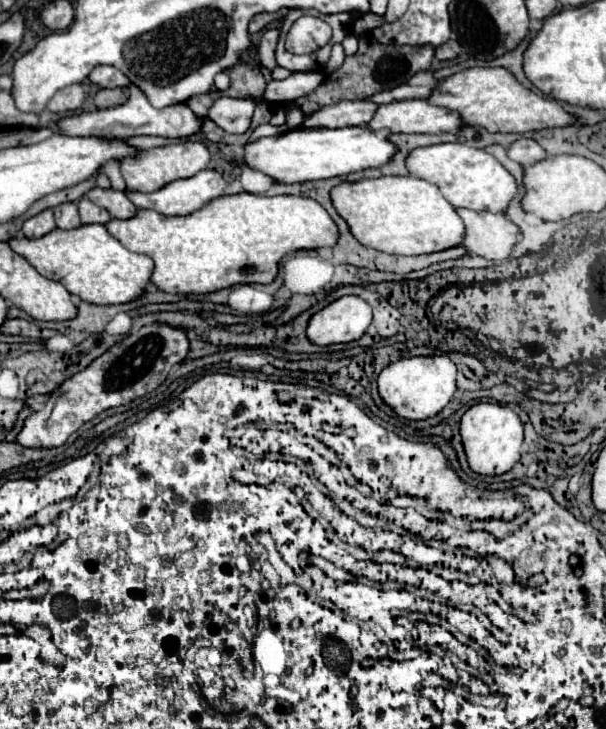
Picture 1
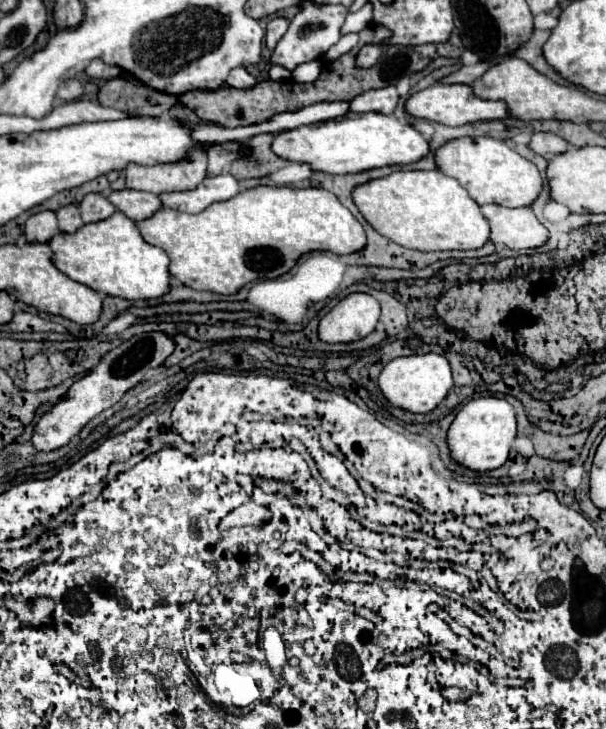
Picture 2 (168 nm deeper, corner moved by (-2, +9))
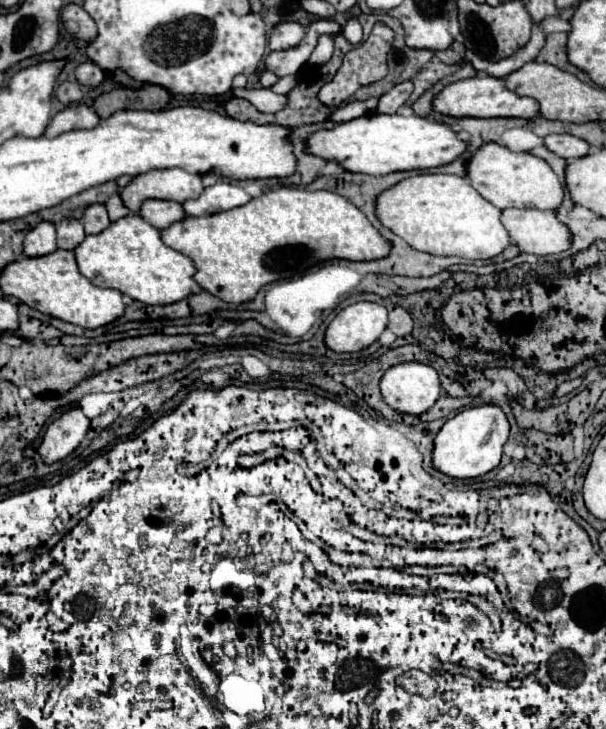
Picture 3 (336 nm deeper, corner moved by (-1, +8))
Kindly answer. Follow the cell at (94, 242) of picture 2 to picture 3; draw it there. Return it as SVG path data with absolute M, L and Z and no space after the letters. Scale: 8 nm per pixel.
M126 215L110 223L98 235L86 239L74 249L78 271L96 287L116 289L130 299L146 305L168 305L190 295L194 281L194 263L190 257L166 247L160 241L160 231L138 215Z

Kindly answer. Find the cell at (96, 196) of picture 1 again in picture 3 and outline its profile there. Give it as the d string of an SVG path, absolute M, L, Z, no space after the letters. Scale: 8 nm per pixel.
M146 199L140 209L138 215L148 221L152 227L156 229L164 229L180 219L184 219L184 211L182 205L176 201L162 201L162 199Z

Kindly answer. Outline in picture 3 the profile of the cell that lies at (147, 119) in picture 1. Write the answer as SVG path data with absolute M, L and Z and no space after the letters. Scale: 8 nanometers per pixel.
M84 103L70 105L68 109L62 109L52 117L48 123L44 137L58 137L60 133L72 131L72 129L94 129L100 123L100 117L96 111Z

